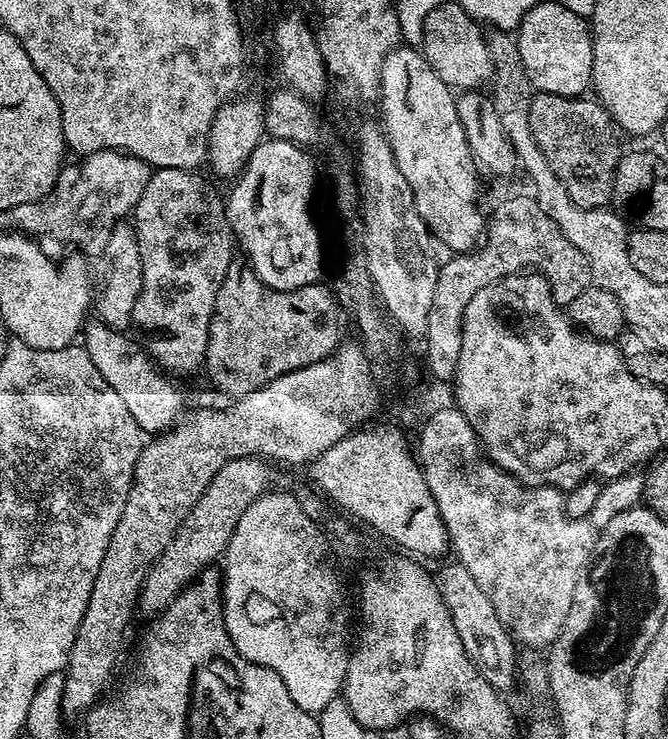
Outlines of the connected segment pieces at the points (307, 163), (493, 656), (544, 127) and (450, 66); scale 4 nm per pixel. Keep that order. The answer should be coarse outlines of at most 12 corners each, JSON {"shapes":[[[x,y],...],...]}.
{"shapes":[[[265,139],[232,185],[235,243],[265,286],[321,283],[316,164]],[[464,564],[437,571],[444,605],[497,690],[518,678],[508,627]],[[537,91],[530,134],[578,206],[608,208],[621,137],[599,100]],[[459,2],[430,10],[418,48],[453,90],[492,79],[485,29]]]}

